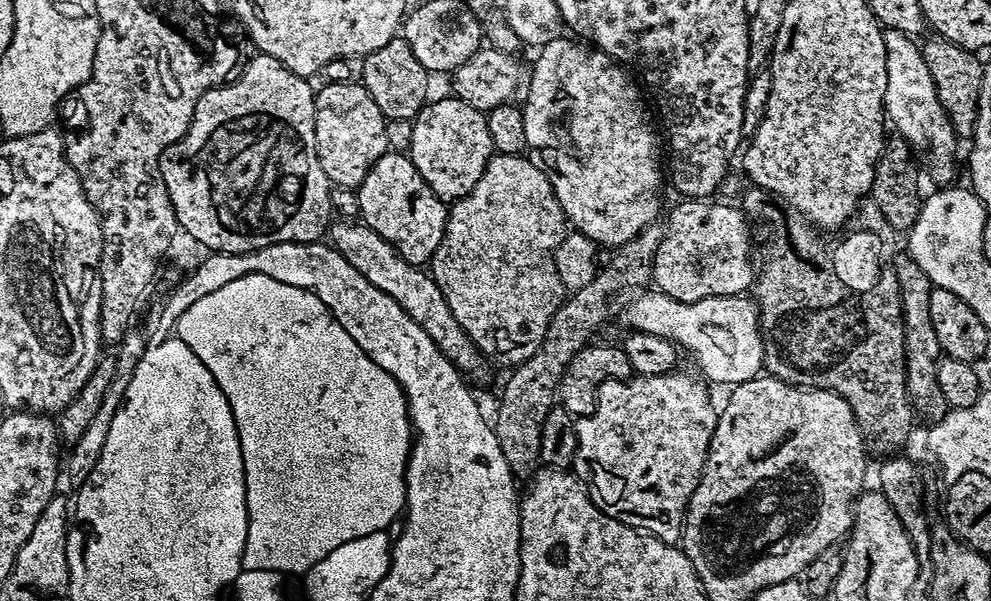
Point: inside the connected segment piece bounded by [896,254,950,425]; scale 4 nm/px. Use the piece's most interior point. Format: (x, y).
(922, 352)

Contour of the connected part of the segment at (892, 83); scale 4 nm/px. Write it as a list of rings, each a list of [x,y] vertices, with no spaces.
[[[884,28],[886,42],[886,94],[884,95],[884,114],[889,125],[896,127],[896,132],[903,143],[911,146],[917,153],[924,152],[923,167],[937,180],[937,185],[944,186],[956,172],[956,143],[958,137],[952,128],[946,110],[942,110],[942,102],[938,98],[938,90],[934,86],[934,78],[930,74],[930,66],[926,66],[926,58],[921,45],[915,39],[902,34],[893,28]]]

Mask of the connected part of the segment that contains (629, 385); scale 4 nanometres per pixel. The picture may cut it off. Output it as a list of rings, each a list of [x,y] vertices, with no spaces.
[[[673,370],[665,376],[637,376],[633,375],[626,380],[607,380],[598,385],[594,393],[594,403],[591,405],[588,415],[576,420],[576,459],[574,472],[588,490],[589,498],[597,504],[601,510],[615,520],[620,520],[632,528],[639,528],[642,532],[650,532],[662,542],[679,545],[684,530],[684,511],[688,509],[690,498],[700,481],[700,475],[704,469],[704,463],[708,457],[708,447],[712,441],[712,435],[716,429],[717,405],[712,405],[712,396],[708,393],[709,385],[699,375],[691,376],[688,372]]]

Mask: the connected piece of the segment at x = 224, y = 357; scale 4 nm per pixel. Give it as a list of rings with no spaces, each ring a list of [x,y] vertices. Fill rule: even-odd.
[[[246,274],[242,278],[234,278],[234,282],[226,282],[226,286],[214,290],[214,294],[198,298],[198,302],[194,302],[190,310],[178,318],[175,333],[182,338],[182,342],[186,342],[186,346],[190,346],[190,350],[194,350],[194,354],[198,354],[198,358],[202,358],[202,366],[214,374],[214,382],[218,382],[222,394],[226,394],[226,402],[230,402],[234,422],[238,426],[238,442],[242,446],[242,462],[246,470],[248,511],[246,546],[240,557],[243,569],[278,571],[286,576],[305,575],[316,562],[344,542],[389,529],[396,515],[398,518],[405,511],[408,491],[404,475],[408,469],[408,456],[412,453],[414,433],[412,427],[405,423],[404,403],[400,399],[399,388],[381,371],[374,358],[367,356],[362,346],[358,346],[358,342],[354,342],[354,338],[342,330],[322,298],[307,292],[305,288],[278,282],[278,278],[266,278],[266,274]]]

